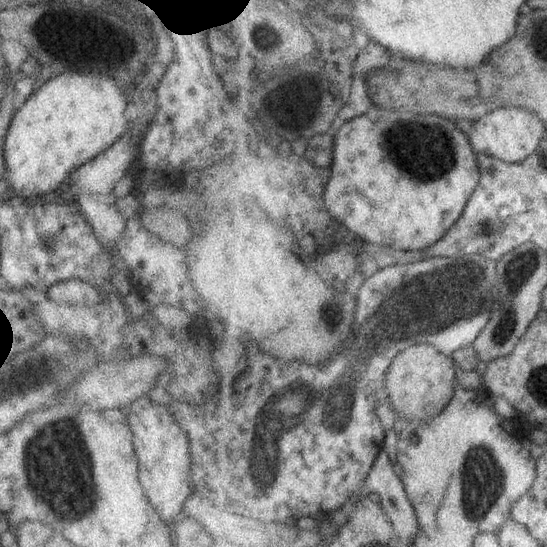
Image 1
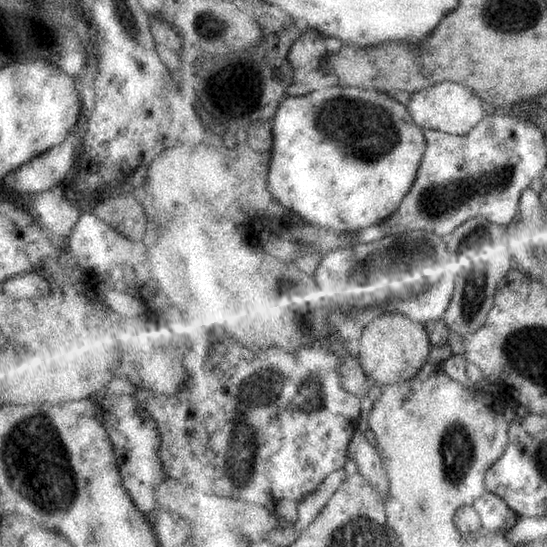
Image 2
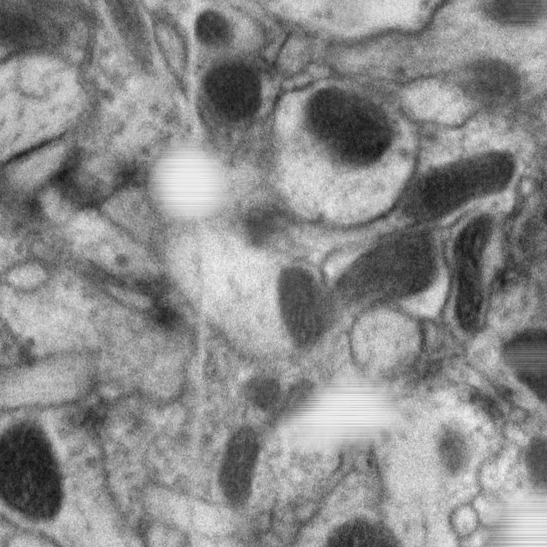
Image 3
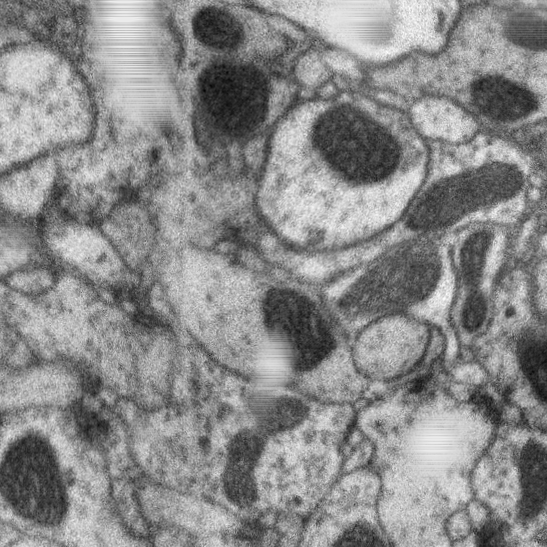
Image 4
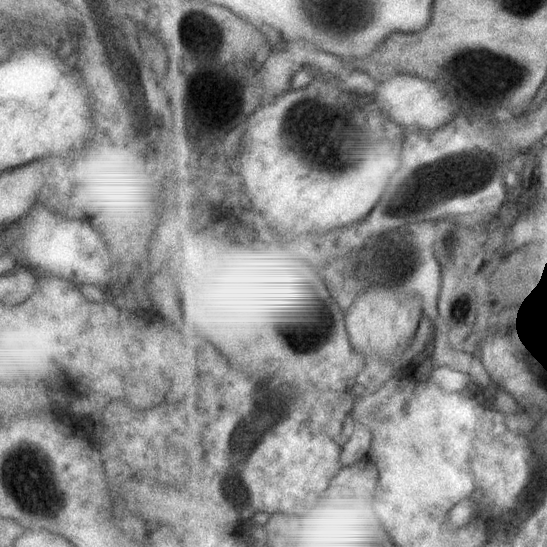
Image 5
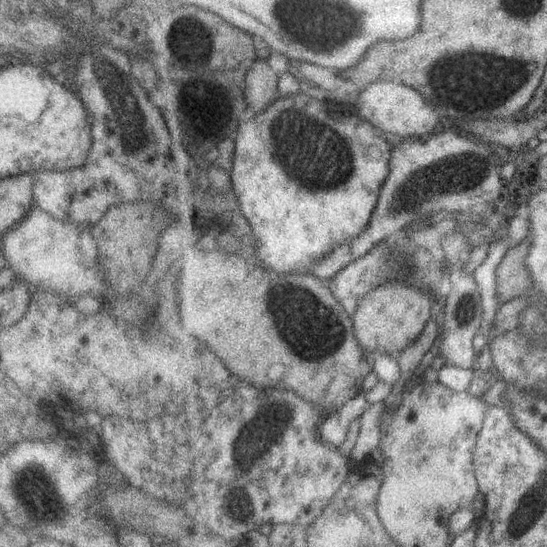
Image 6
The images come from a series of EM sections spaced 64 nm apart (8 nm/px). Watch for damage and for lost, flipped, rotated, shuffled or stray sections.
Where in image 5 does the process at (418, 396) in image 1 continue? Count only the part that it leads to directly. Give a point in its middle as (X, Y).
(382, 322)

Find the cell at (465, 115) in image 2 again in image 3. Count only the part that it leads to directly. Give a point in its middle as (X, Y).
(433, 100)

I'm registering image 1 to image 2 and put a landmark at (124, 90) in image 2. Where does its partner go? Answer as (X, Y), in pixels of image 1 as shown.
(178, 100)

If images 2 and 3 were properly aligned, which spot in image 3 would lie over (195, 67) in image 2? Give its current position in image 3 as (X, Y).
(198, 66)

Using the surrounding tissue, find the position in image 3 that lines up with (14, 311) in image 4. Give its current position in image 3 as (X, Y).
(5, 308)

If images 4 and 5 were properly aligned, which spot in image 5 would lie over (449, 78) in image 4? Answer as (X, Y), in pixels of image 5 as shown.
(429, 54)

